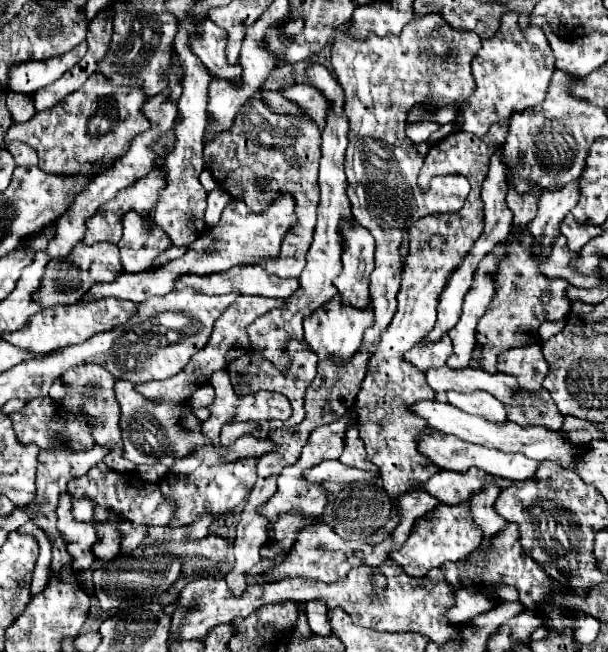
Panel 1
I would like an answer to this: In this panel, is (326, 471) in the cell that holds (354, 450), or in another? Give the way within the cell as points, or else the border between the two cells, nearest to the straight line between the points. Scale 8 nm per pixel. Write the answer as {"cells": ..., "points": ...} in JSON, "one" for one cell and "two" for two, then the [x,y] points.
{"cells":"two","points":[[339,460],[341,461],[341,463],[343,463],[343,465],[348,465],[365,471],[378,472]]}

